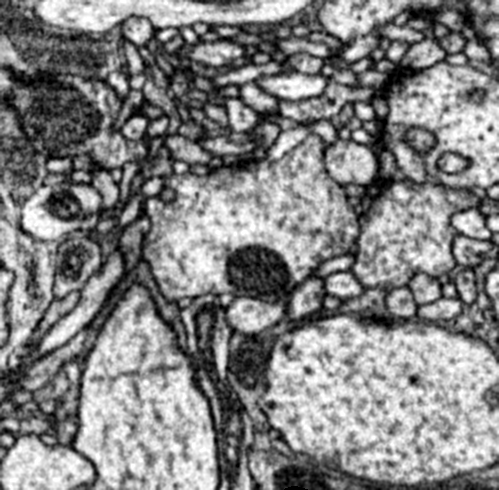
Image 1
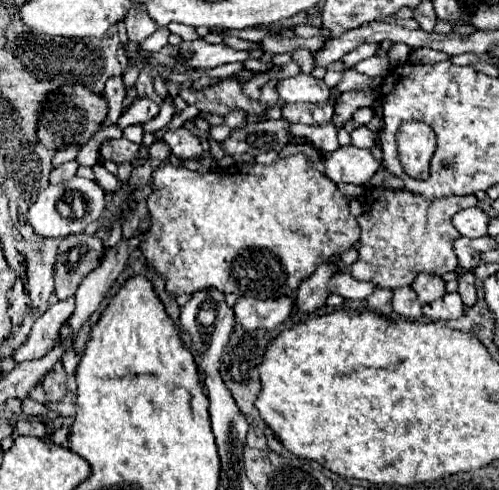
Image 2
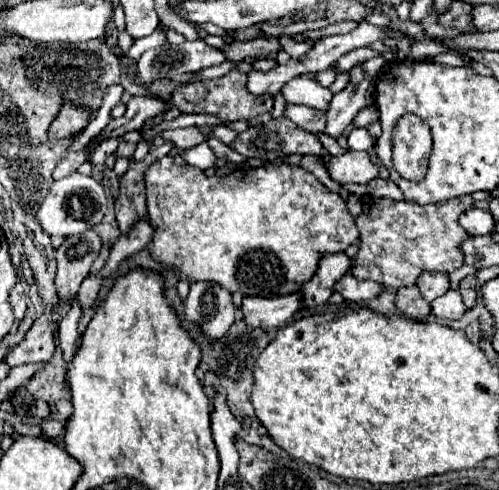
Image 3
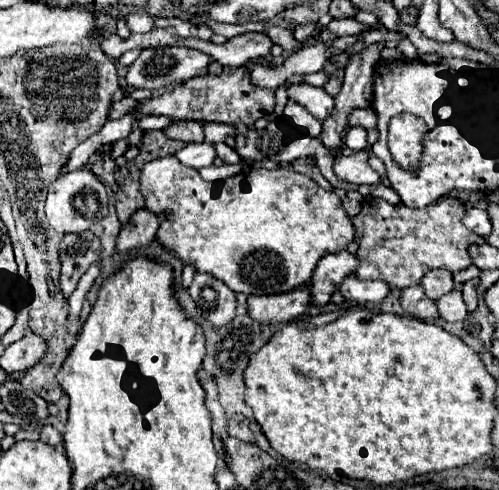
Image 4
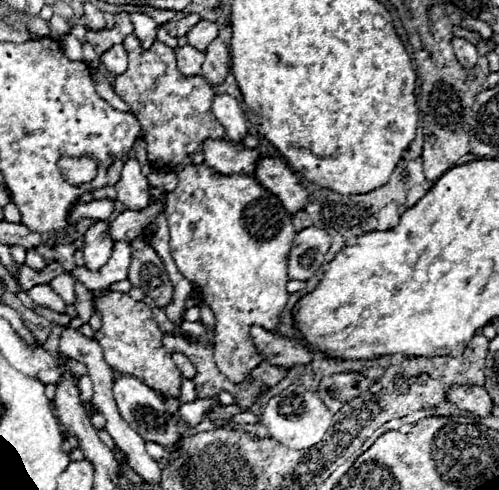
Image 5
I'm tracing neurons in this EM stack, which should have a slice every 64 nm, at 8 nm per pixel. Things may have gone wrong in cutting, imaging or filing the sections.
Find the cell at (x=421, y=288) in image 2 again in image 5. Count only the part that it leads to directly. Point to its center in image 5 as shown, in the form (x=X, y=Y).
(x=189, y=58)

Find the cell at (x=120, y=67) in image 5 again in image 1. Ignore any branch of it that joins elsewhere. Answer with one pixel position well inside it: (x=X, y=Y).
(x=472, y=223)

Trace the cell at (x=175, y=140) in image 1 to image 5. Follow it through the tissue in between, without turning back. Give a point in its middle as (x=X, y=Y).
(x=183, y=363)

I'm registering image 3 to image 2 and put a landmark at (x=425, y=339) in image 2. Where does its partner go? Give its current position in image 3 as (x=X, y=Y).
(x=425, y=339)

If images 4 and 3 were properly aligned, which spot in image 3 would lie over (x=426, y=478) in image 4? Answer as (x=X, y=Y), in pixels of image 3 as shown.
(x=426, y=478)

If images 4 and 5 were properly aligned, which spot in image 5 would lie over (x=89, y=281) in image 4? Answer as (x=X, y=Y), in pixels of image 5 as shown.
(x=360, y=367)

